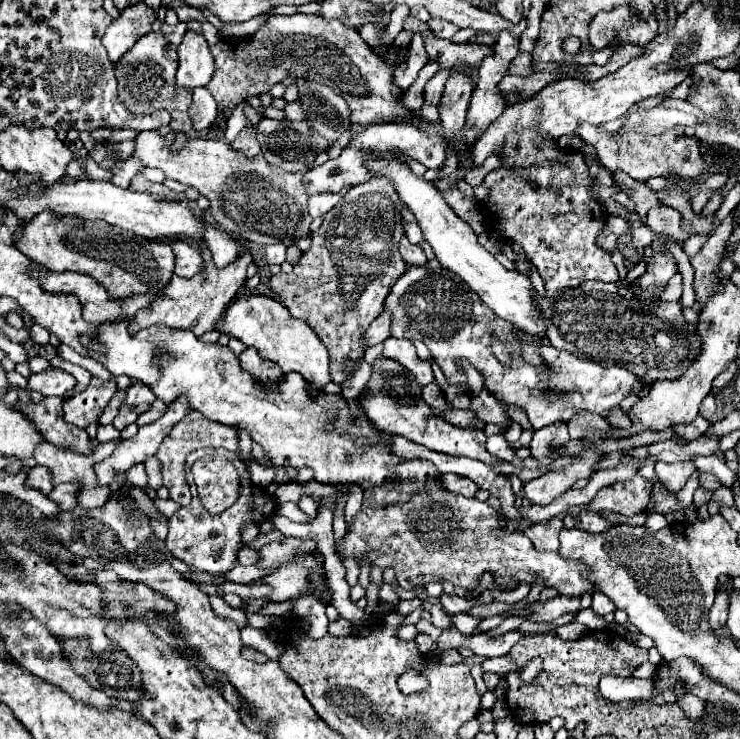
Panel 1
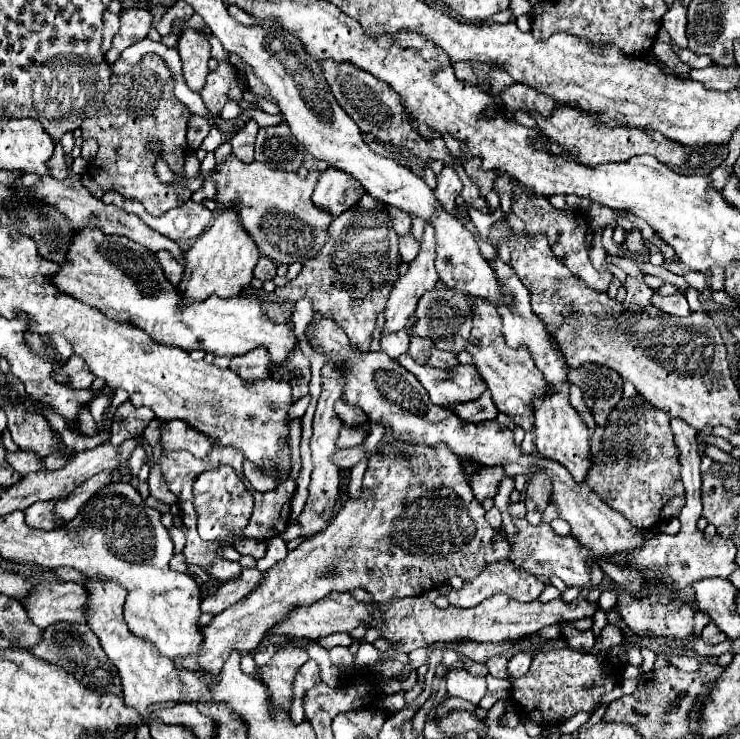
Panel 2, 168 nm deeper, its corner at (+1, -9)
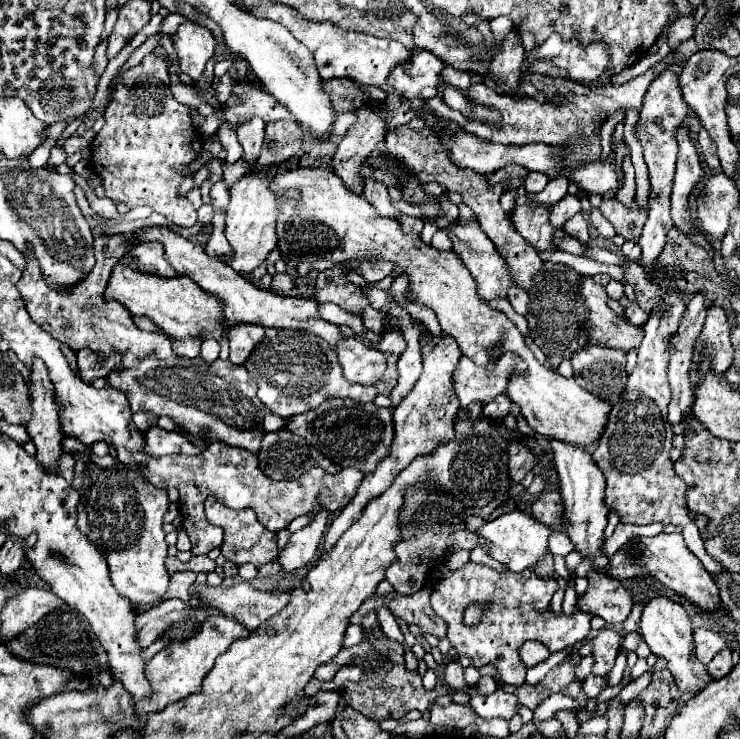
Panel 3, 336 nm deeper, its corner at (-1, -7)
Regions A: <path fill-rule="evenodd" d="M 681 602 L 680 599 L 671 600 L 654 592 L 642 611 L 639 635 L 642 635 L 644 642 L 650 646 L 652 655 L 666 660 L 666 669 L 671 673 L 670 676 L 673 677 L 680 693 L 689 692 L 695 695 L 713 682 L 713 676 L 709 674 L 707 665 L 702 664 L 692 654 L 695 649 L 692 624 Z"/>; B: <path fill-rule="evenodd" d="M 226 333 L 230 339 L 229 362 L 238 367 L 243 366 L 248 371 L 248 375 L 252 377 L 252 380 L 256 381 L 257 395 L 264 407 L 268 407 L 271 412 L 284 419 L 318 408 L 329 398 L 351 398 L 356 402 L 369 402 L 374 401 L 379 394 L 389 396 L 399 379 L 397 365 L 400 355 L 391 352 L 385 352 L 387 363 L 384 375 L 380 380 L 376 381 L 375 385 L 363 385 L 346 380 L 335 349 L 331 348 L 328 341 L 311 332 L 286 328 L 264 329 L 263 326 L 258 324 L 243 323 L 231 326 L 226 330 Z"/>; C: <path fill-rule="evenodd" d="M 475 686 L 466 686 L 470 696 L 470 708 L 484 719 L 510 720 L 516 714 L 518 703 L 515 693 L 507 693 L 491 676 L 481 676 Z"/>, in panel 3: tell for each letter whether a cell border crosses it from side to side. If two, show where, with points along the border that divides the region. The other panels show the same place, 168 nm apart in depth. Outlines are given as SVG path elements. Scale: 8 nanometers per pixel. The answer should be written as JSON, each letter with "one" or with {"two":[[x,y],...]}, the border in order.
{"A":"one","B":{"two":[[265,329],[262,338],[248,353],[242,363],[243,365]]},"C":{"two":[[475,686],[478,692],[484,694],[488,694],[499,687]]}}

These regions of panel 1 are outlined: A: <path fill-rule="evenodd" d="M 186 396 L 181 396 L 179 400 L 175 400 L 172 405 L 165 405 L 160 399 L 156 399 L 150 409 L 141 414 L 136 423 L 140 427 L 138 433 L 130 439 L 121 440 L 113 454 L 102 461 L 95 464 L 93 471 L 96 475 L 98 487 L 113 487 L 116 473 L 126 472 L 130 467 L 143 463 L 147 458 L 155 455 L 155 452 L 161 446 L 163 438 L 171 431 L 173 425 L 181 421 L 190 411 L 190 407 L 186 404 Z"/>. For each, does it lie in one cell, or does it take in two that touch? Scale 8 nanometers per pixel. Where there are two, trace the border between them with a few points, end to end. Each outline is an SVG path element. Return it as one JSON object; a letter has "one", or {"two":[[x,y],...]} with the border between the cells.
{"A":{"two":[[168,406],[165,412],[158,418],[140,426]]}}

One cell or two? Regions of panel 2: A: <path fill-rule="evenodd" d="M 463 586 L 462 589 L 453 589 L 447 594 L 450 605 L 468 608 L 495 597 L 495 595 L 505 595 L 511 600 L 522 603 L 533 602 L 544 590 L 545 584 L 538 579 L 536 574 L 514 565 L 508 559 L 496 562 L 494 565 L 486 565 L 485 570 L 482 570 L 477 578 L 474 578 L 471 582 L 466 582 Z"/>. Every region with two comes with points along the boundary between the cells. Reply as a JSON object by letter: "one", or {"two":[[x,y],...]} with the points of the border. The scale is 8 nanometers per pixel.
{"A":"one"}

